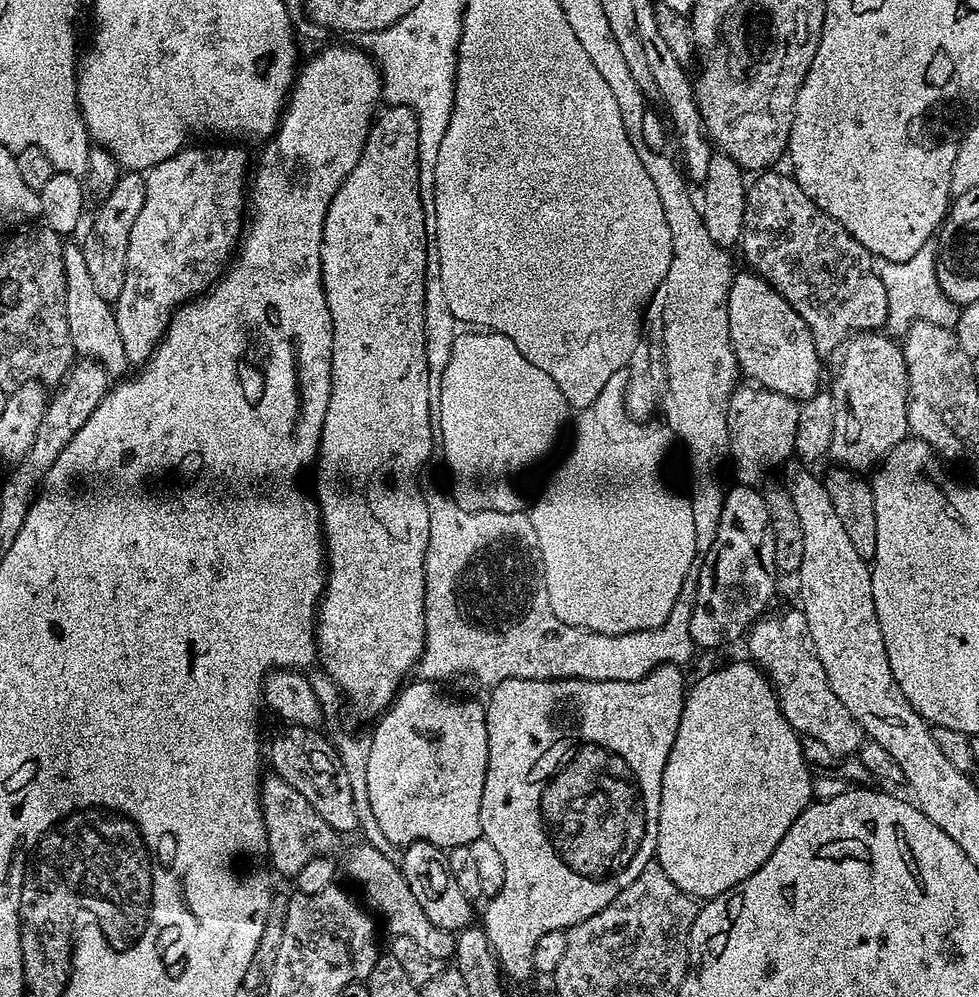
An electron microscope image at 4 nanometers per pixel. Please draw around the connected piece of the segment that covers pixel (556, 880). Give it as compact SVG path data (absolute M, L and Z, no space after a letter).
M660 664L650 674L637 680L618 682L617 680L527 680L526 678L510 678L506 682L491 685L492 701L487 701L486 738L488 739L488 765L486 766L486 782L482 786L482 810L480 811L480 831L483 839L489 840L502 857L504 881L500 889L491 897L488 909L484 912L482 929L492 946L500 963L500 970L505 977L512 980L533 979L532 955L534 946L538 946L538 938L542 934L550 934L550 930L563 932L573 928L578 922L590 918L590 914L598 914L648 864L653 863L658 838L658 814L662 798L662 770L666 758L670 758L670 750L674 746L674 738L678 738L678 722L682 722L686 683L685 669L678 664Z

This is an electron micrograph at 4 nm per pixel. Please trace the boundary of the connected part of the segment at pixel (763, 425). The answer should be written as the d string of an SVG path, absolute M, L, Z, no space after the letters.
M751 382L741 383L733 388L732 397L728 403L728 456L730 468L736 471L736 480L749 486L759 485L759 480L767 472L781 467L784 461L793 455L796 447L796 431L798 430L798 414L800 404L786 394L778 394L769 388L762 388Z

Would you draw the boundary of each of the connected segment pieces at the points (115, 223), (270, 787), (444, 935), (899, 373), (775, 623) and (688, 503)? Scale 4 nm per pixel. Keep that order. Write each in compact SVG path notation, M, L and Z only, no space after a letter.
M125 171L116 179L116 185L103 197L100 209L92 220L92 229L82 239L86 254L86 267L90 270L90 279L98 289L98 294L109 302L114 302L122 294L122 282L126 282L126 246L130 242L130 230L138 219L138 210L146 200L144 177L138 172Z
M268 774L261 779L260 809L268 831L268 859L277 877L294 878L303 870L305 864L309 864L314 858L327 857L335 850L338 833L281 776Z
M360 844L348 852L348 876L360 883L367 907L379 917L382 924L382 919L384 919L384 924L388 927L387 935L389 937L411 938L417 946L422 946L422 950L426 950L426 954L430 954L442 962L453 959L457 933L439 929L426 918L421 903L411 893L411 888L403 876L401 865L395 859L392 861L382 849L375 848L372 844Z
M879 331L861 332L844 341L839 356L840 365L830 385L836 409L834 438L828 456L836 459L833 461L837 465L864 474L871 464L879 465L891 448L909 435L904 349Z
M795 611L761 616L747 633L747 655L768 677L778 701L779 715L781 712L788 719L789 726L797 734L816 738L840 757L859 753L861 744L866 740L864 730L850 714L850 710L838 702L838 694L830 690L826 670L822 670L822 662L812 644L804 613Z
M627 371L610 374L598 398L584 408L576 451L572 452L571 459L547 492L548 496L566 496L572 500L570 504L578 504L582 512L586 512L584 516L590 520L590 532L594 534L590 554L584 554L592 560L586 560L586 564L580 566L584 570L566 572L568 576L556 576L550 584L546 584L550 610L554 610L564 624L611 636L661 628L666 618L670 618L674 602L678 602L678 594L682 590L682 582L686 582L686 574L690 574L690 566L698 560L692 501L687 495L671 492L660 477L660 463L672 440L674 444L674 432L667 423L648 424L652 422L641 422L632 416L624 401L627 389Z

